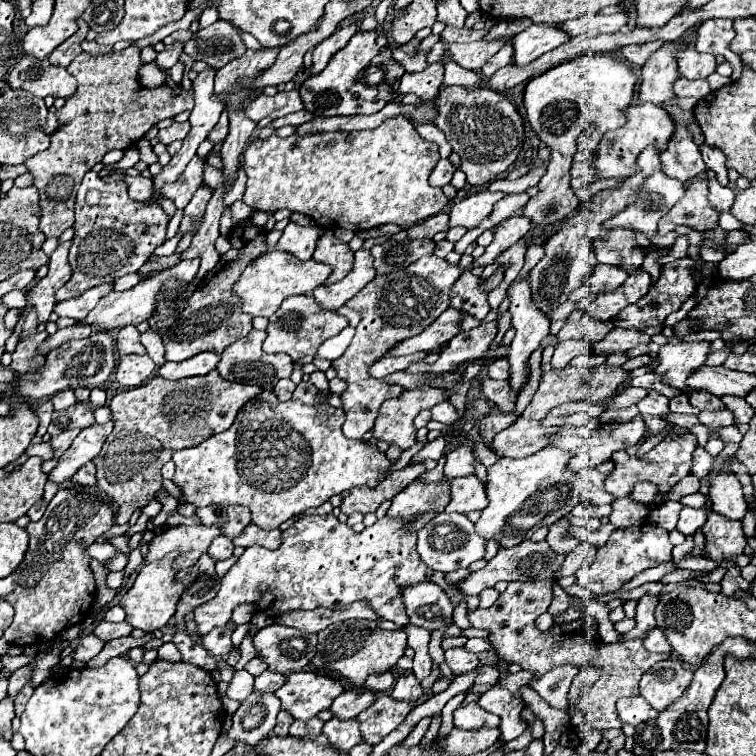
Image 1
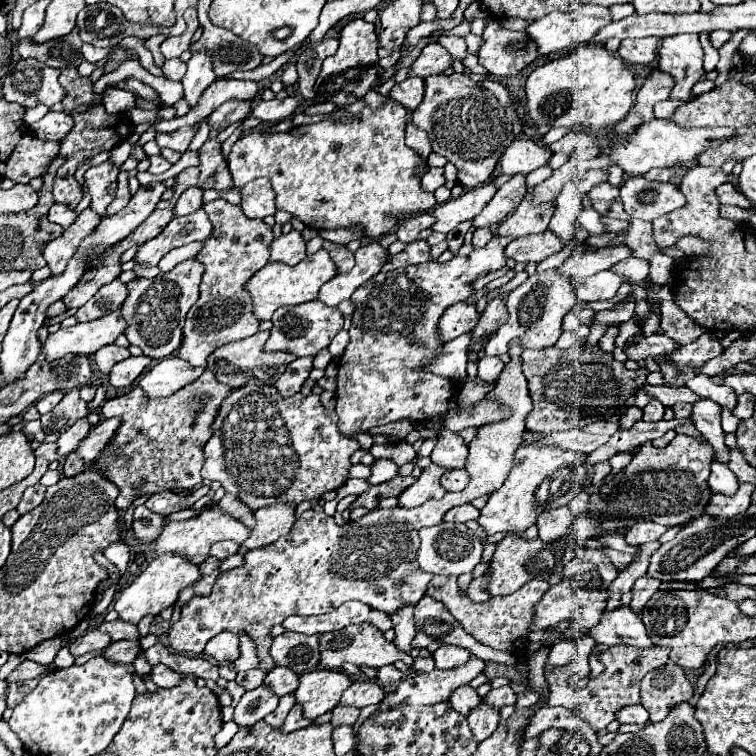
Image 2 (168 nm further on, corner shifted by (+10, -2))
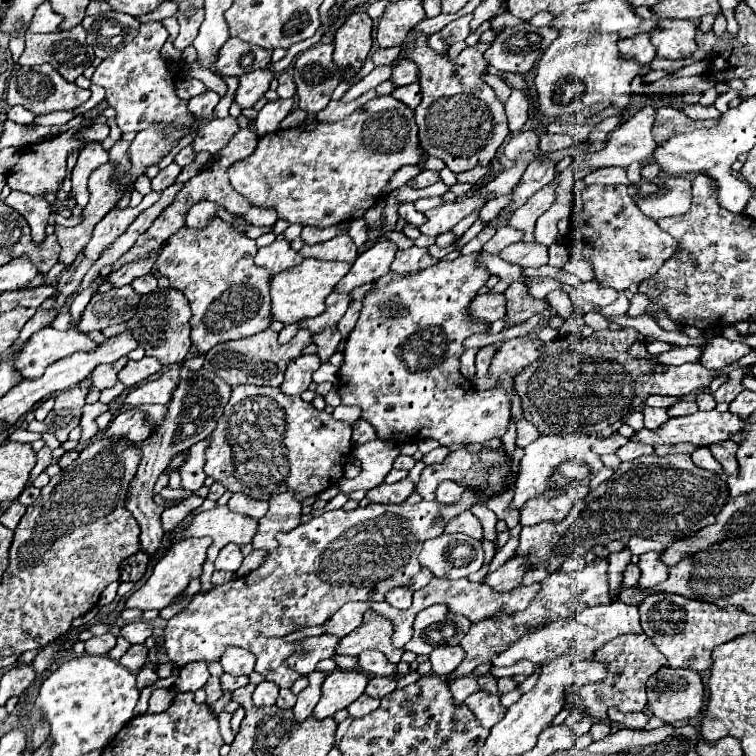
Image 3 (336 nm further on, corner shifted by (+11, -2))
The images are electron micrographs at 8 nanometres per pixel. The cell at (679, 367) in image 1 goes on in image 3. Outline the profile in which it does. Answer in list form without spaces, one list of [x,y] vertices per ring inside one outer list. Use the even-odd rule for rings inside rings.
[[[716,336],[712,342],[708,342],[704,348],[704,358],[702,364],[708,370],[722,370],[728,364],[738,362],[742,356],[752,352],[752,348],[744,342],[732,342],[724,336]]]

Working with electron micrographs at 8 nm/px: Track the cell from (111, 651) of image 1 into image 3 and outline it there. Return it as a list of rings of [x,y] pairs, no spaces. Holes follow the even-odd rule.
[[[134,644],[122,658],[120,662],[130,670],[130,672],[138,672],[142,670],[144,662],[146,662],[146,654],[148,654],[148,648],[144,644]]]

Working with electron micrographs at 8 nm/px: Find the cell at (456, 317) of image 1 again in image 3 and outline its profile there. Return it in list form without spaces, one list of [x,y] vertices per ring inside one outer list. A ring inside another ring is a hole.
[[[480,294],[474,298],[470,314],[474,320],[494,322],[506,316],[506,298],[504,294]]]

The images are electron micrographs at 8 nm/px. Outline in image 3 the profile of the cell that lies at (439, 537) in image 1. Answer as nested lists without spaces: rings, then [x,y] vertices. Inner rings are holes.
[[[442,534],[424,542],[418,560],[436,578],[456,580],[478,572],[484,564],[484,552],[480,540],[464,534]]]

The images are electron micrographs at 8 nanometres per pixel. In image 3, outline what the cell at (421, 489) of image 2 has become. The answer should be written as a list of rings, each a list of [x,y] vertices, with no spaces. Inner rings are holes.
[[[460,448],[460,450],[454,450],[448,454],[448,460],[440,462],[440,464],[432,464],[432,466],[426,466],[424,472],[422,472],[422,478],[420,478],[420,484],[416,488],[416,492],[424,498],[424,500],[434,500],[434,492],[438,488],[440,482],[444,480],[452,480],[464,488],[474,488],[478,490],[478,498],[480,502],[486,502],[488,498],[492,496],[498,496],[502,492],[506,492],[508,488],[514,488],[514,482],[516,482],[516,476],[520,472],[520,466],[518,462],[508,456],[504,450],[482,450],[482,452],[472,452],[468,448]]]

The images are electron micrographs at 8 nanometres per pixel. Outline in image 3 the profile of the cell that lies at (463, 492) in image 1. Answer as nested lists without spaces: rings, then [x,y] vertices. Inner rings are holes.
[[[470,510],[458,514],[458,516],[446,526],[444,532],[446,532],[446,534],[462,532],[462,534],[468,534],[468,536],[472,536],[472,538],[476,538],[476,540],[482,540],[482,526],[480,526],[480,520],[478,520]]]

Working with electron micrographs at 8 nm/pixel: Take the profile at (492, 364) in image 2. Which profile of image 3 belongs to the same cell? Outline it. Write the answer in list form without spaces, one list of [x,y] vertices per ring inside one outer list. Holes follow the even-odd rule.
[[[486,346],[486,348],[480,348],[480,352],[476,354],[476,376],[486,376],[488,374],[488,366],[492,362],[496,354],[496,346]]]

